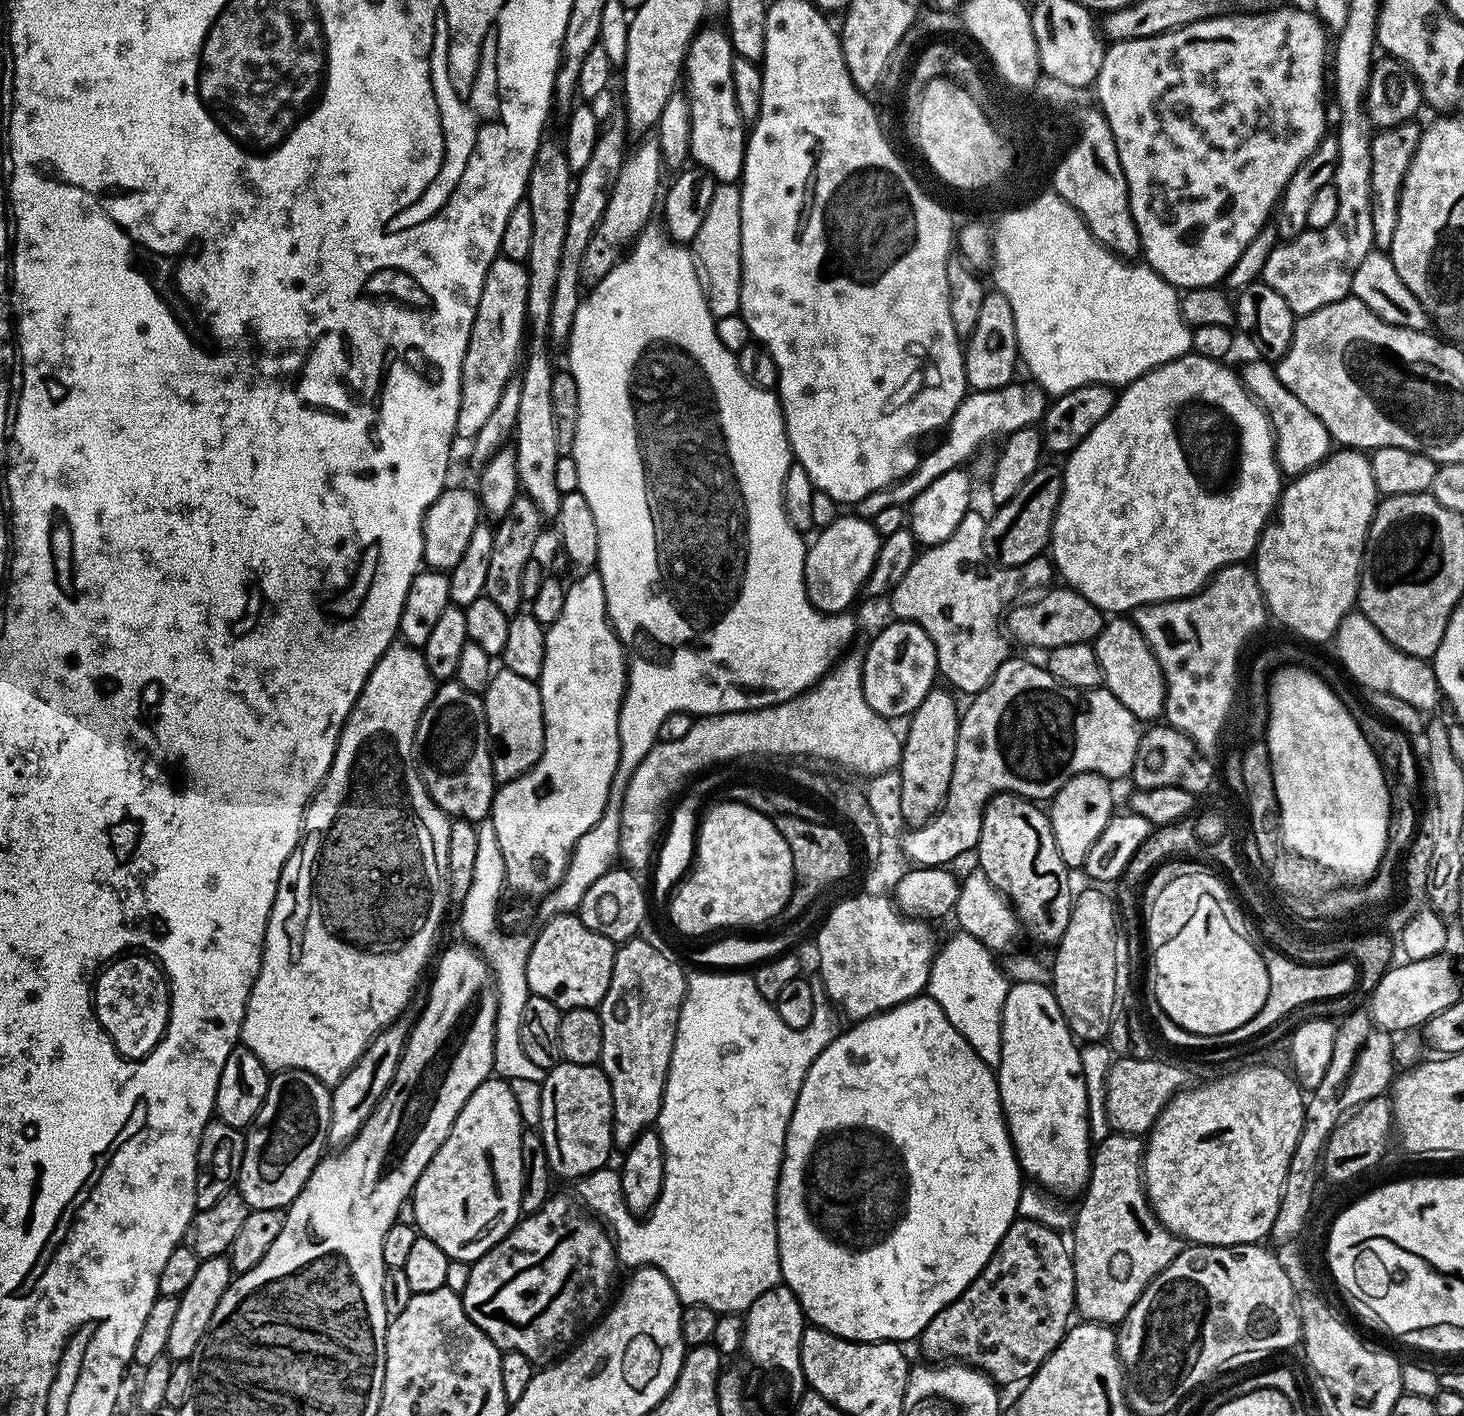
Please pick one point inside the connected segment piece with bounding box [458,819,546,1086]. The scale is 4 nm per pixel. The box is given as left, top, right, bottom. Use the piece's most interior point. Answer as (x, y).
(506, 956)

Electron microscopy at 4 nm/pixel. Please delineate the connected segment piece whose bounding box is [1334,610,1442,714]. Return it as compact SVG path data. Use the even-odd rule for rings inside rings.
M1353 610L1342 618L1334 637L1336 656L1340 664L1369 693L1381 692L1394 694L1394 698L1402 698L1402 702L1410 702L1419 712L1432 714L1442 704L1442 693L1436 675L1428 660L1419 660L1417 656L1407 656L1391 642L1360 611Z

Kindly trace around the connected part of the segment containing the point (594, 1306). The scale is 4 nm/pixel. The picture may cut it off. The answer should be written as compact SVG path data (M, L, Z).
M549 1195L548 1200L537 1212L527 1213L512 1231L507 1232L486 1254L482 1254L482 1258L471 1261L470 1282L466 1282L466 1290L462 1294L466 1314L470 1318L470 1322L474 1322L474 1326L478 1326L478 1330L485 1332L494 1341L497 1348L504 1352L517 1352L533 1362L539 1362L539 1360L544 1360L540 1362L555 1361L565 1349L575 1344L577 1339L583 1336L604 1315L610 1301L613 1299L614 1289L617 1287L616 1268L618 1269L618 1261L616 1259L616 1245L612 1243L608 1229L600 1223L597 1217L585 1211L571 1195L569 1195L570 1197L556 1195Z

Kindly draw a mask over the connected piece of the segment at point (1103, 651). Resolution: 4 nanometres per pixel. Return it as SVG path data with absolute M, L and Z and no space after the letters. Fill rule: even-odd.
M1112 618L1097 634L1094 647L1098 654L1098 666L1102 666L1103 687L1107 688L1137 721L1156 722L1163 717L1166 702L1166 682L1158 658L1152 647L1138 630L1135 622L1128 618Z

